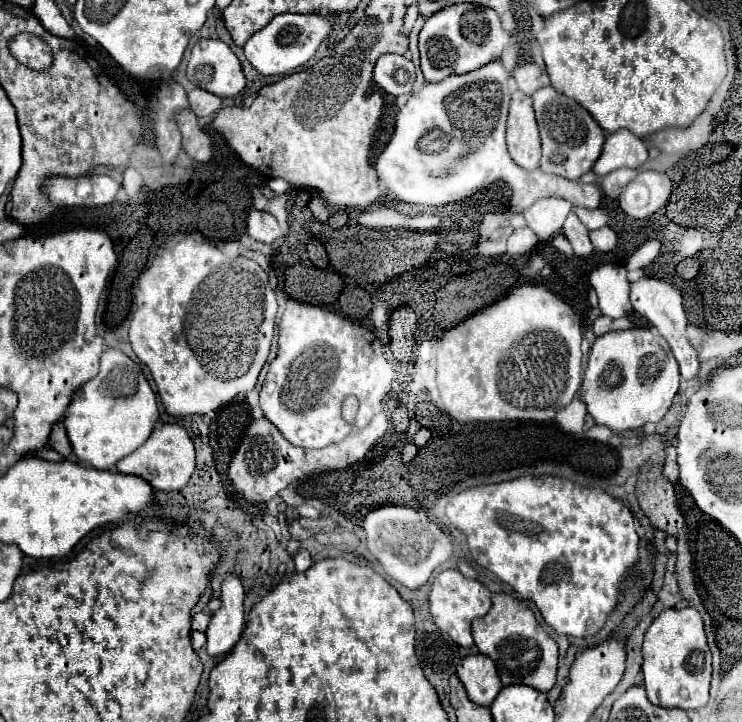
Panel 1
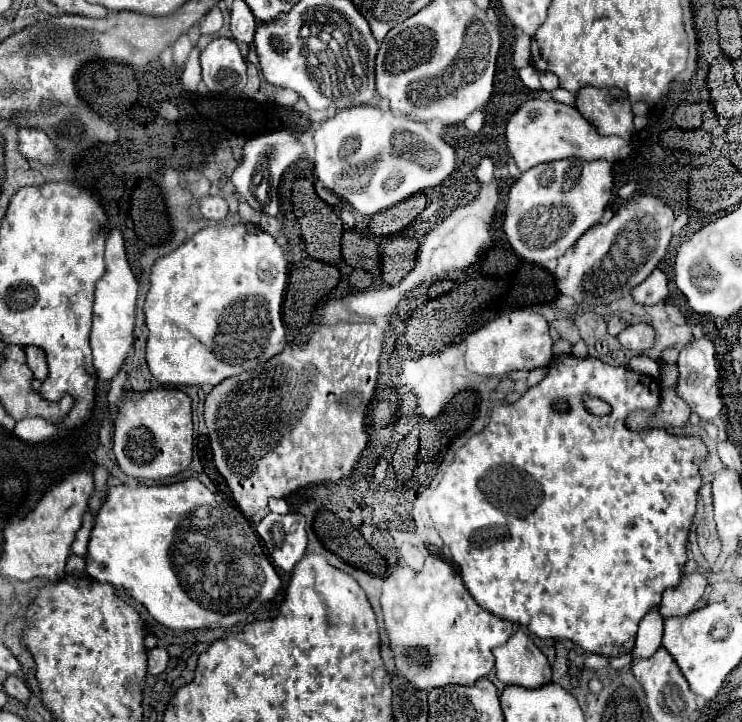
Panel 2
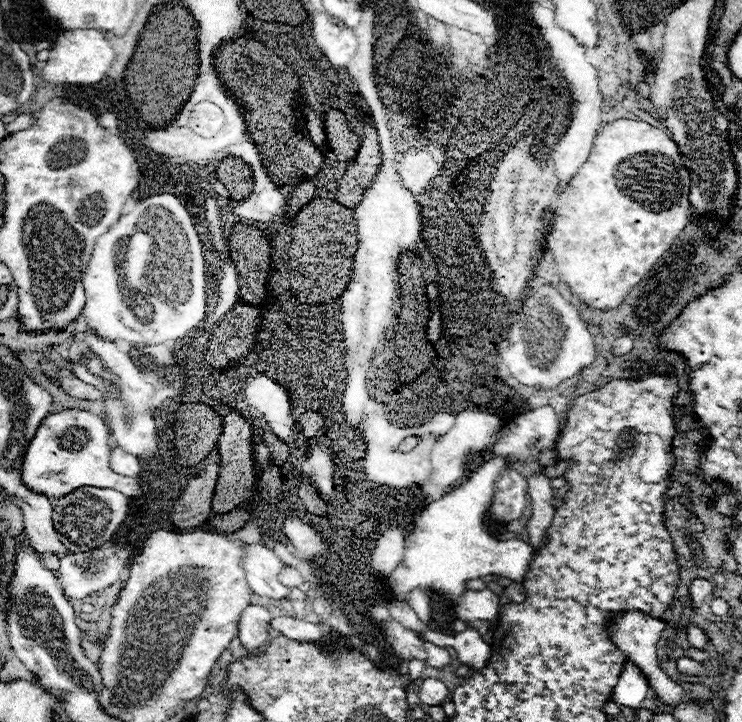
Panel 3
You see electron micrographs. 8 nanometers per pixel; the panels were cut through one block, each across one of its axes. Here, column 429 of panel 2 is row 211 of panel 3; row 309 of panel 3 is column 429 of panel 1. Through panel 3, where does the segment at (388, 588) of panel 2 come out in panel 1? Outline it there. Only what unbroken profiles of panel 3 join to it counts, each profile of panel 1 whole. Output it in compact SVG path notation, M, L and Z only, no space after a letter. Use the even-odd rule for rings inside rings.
M456 568L442 570L434 578L428 602L430 602L432 620L438 626L438 630L448 634L462 648L472 648L474 646L474 640L472 640L472 634L470 634L472 620L486 616L490 612L490 608L492 608L490 590L484 584L480 584L478 580L470 580L470 578L462 576Z

